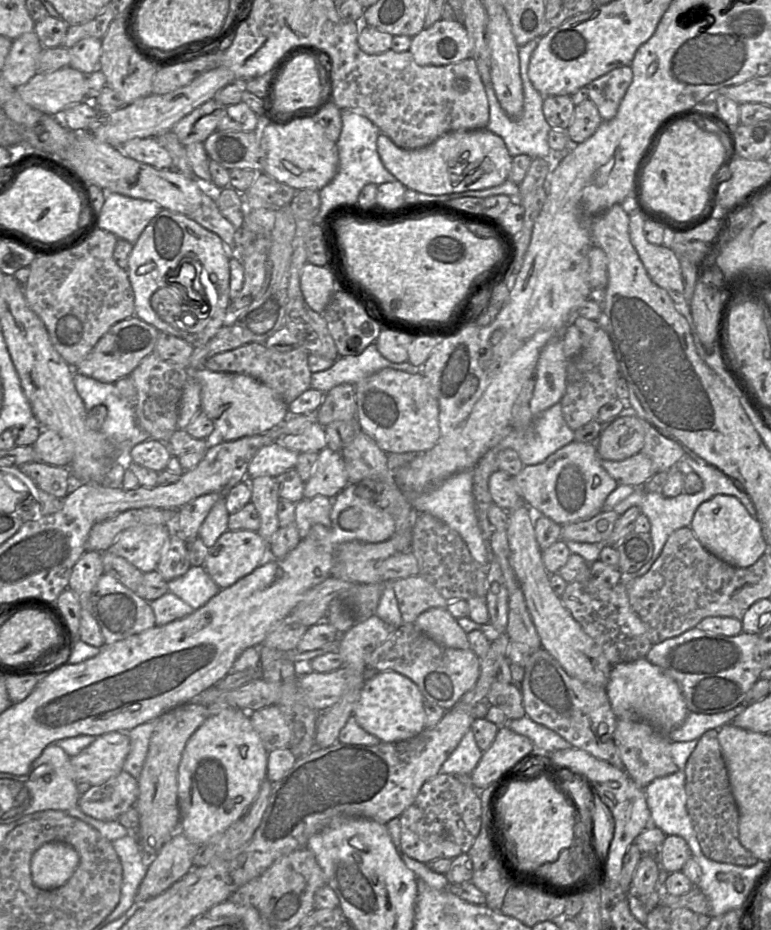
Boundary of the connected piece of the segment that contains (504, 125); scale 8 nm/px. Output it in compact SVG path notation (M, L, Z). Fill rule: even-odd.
M536 37L519 47L520 75L523 84L524 108L520 118L510 118L502 109L492 84L485 85L485 92L489 105L489 121L486 129L500 136L512 157L526 154L533 158L553 158L553 151L549 147L548 134L552 129L544 117L544 97L534 88L528 76L528 67L531 55L542 37Z

